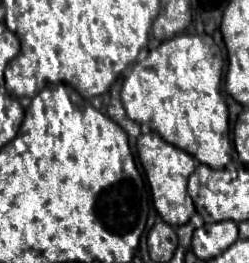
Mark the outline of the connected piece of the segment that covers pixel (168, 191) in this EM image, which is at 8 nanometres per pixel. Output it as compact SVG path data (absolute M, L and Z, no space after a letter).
M147 131L147 133L139 135L139 139L137 139L137 153L139 153L141 165L145 169L147 181L151 185L153 203L155 203L155 209L159 211L159 215L165 219L165 223L171 223L171 225L187 223L191 219L191 215L195 213L193 201L191 201L191 197L187 193L187 179L189 179L189 175L195 169L195 159L187 151L167 143L155 131Z

